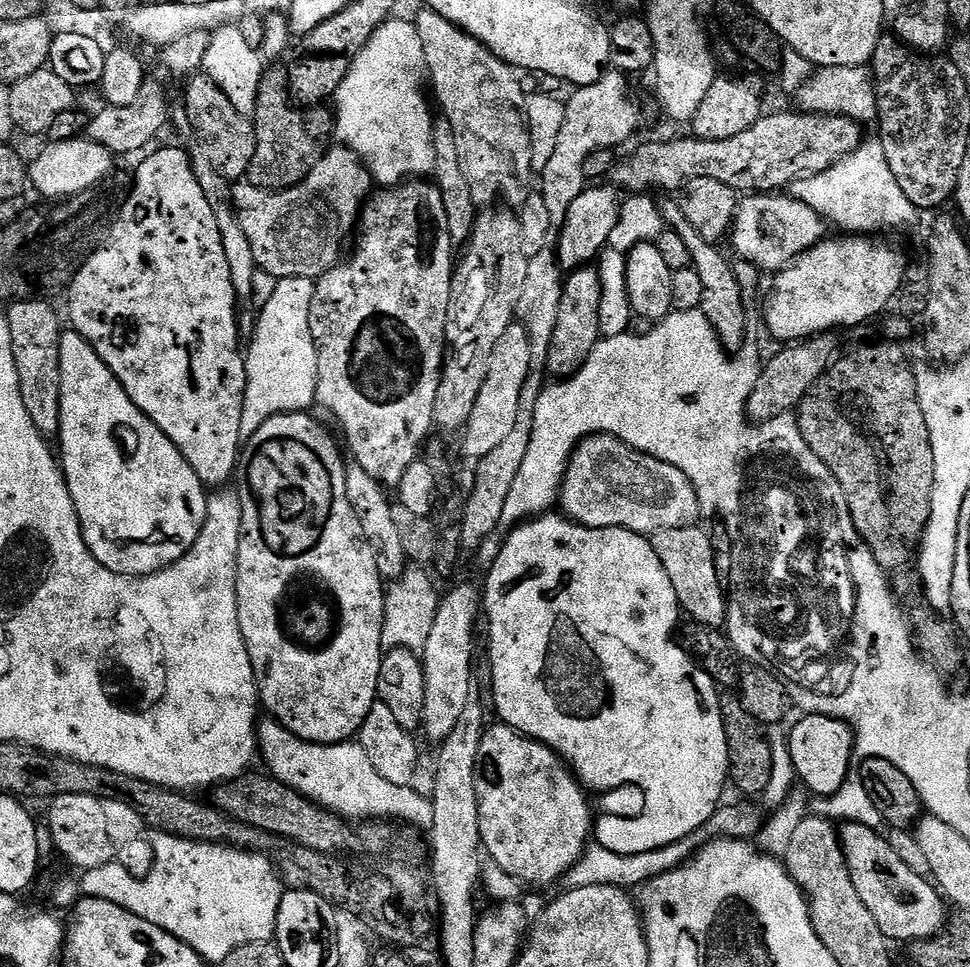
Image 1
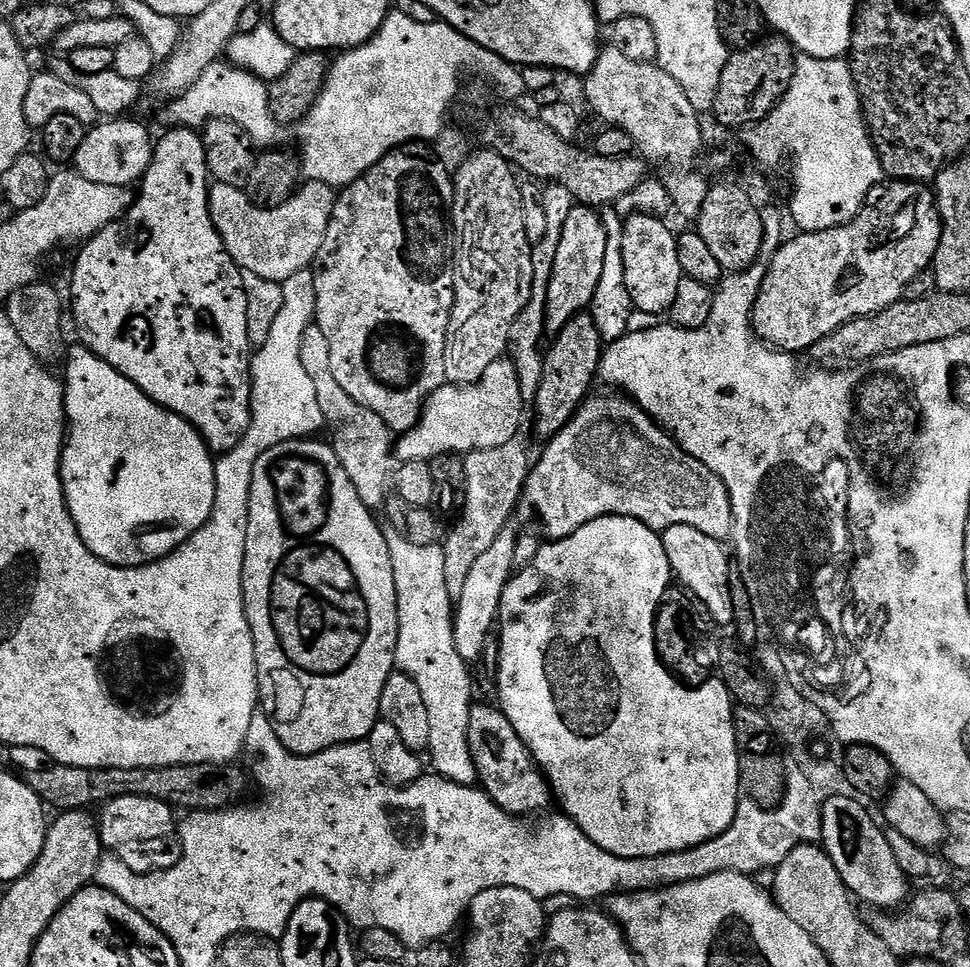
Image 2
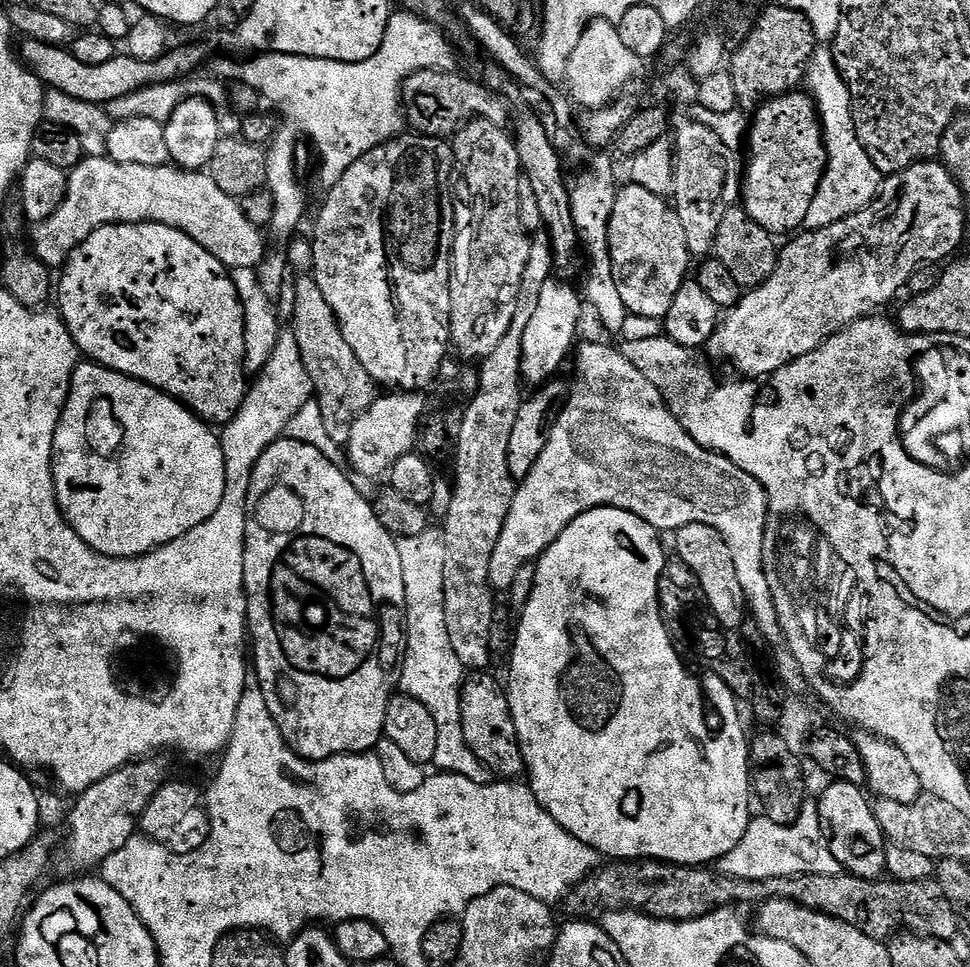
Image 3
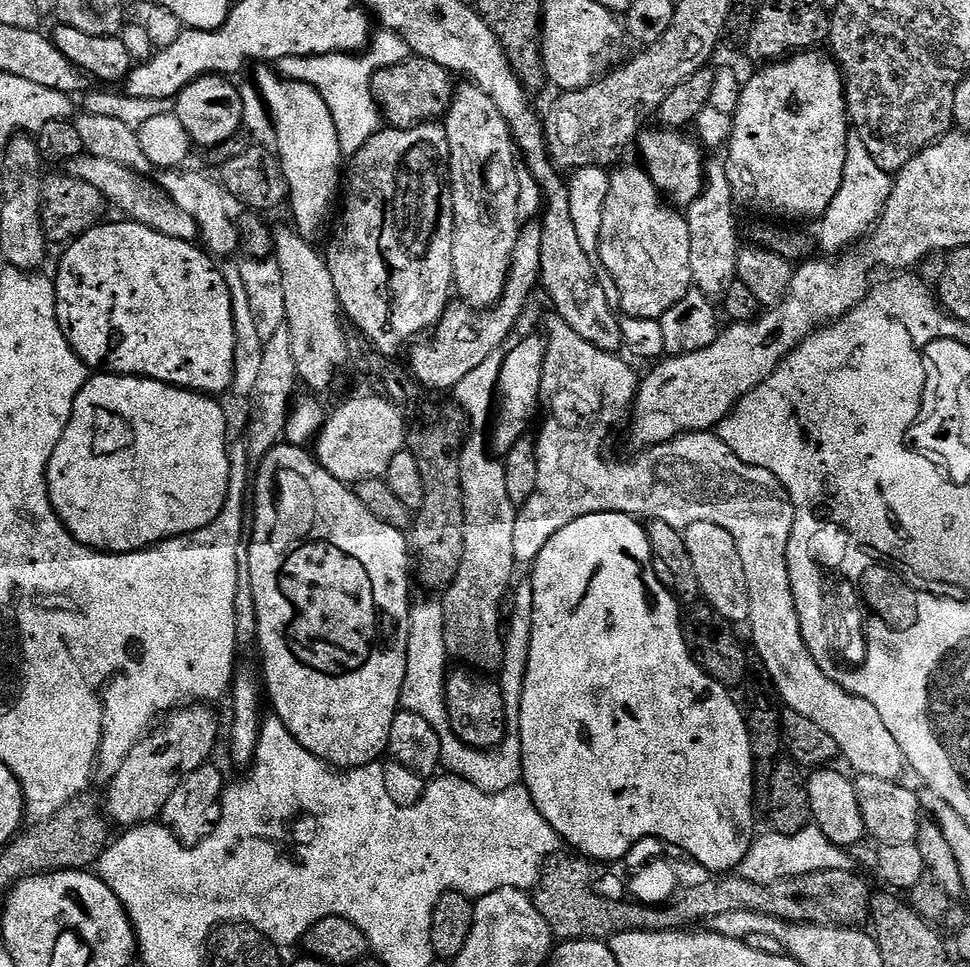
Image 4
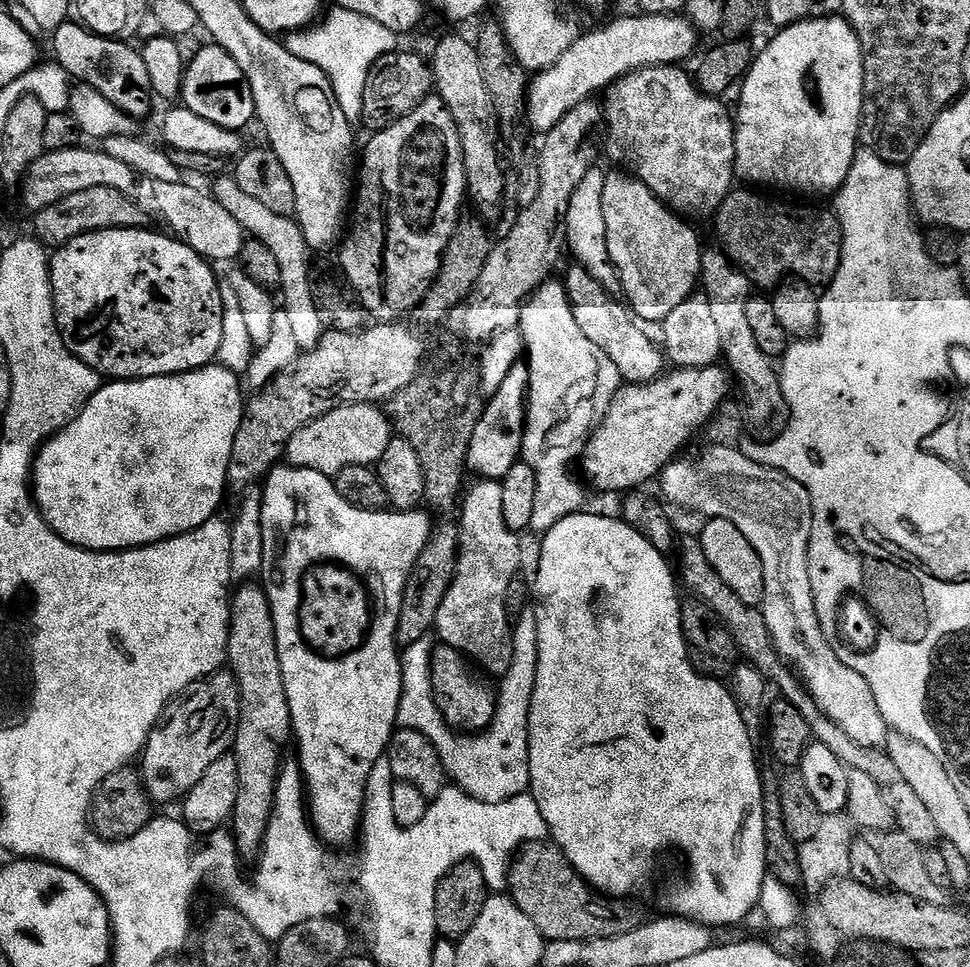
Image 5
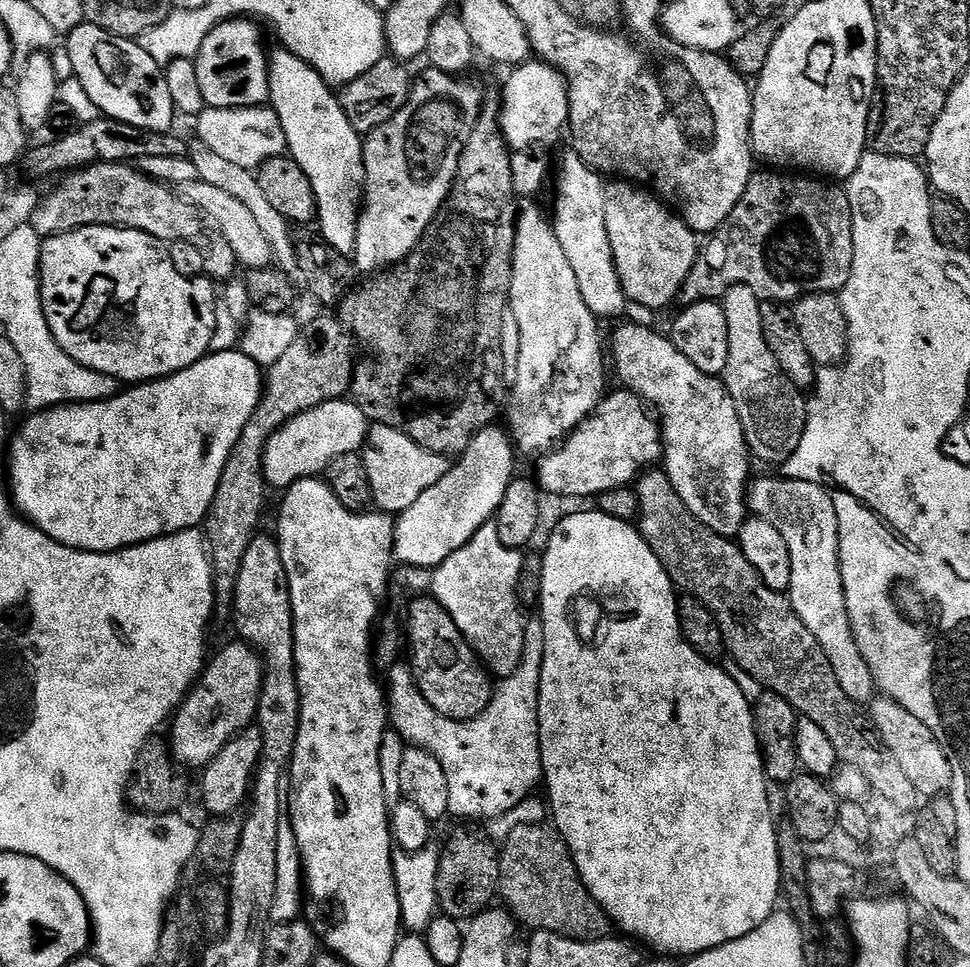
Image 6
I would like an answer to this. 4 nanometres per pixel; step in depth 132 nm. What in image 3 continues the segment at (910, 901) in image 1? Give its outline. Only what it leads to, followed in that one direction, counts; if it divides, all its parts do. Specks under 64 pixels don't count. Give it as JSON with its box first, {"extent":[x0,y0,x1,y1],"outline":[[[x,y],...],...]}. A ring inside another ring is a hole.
{"extent":[818,782,886,879],"outline":[[[833,782],[820,795],[818,803],[824,837],[830,846],[830,854],[838,858],[841,869],[858,878],[881,879],[886,872],[886,841],[865,789],[859,784]]]}

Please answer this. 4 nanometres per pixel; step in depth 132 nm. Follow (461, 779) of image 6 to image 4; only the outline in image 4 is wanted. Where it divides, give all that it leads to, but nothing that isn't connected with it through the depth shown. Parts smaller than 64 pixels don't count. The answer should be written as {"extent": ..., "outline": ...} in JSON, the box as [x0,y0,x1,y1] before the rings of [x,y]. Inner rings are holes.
{"extent":[400,579,534,792],"outline":[[[531,579],[517,583],[512,600],[512,617],[506,620],[504,636],[504,667],[502,687],[504,689],[504,709],[508,733],[497,748],[487,750],[472,748],[462,743],[450,726],[449,710],[445,702],[445,682],[447,680],[450,657],[445,646],[445,612],[443,603],[436,598],[428,598],[411,607],[410,634],[407,638],[406,678],[403,679],[400,695],[401,709],[421,715],[439,738],[440,763],[451,775],[459,776],[467,784],[472,784],[483,792],[501,792],[517,787],[524,779],[522,770],[522,738],[520,737],[520,707],[522,690],[526,682],[526,666],[530,662],[530,638],[532,637],[532,615],[534,614],[534,590]]]}

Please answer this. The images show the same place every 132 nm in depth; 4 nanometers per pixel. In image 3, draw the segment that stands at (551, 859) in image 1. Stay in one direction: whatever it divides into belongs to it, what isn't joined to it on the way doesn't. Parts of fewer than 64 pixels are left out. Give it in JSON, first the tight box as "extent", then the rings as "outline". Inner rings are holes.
{"extent":[460,670,525,778],"outline":[[[476,670],[464,680],[460,692],[461,734],[466,746],[475,754],[493,774],[500,778],[516,778],[525,771],[524,755],[518,742],[514,718],[510,714],[510,702],[505,685],[491,676],[491,671]]]}

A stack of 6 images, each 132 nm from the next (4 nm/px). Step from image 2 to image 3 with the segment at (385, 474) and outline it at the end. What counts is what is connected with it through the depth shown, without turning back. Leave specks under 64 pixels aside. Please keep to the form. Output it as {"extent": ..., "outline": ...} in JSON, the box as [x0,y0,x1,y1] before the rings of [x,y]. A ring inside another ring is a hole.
{"extent":[290,274,378,446],"outline":[[[308,274],[301,275],[299,279],[296,284],[296,297],[292,300],[290,328],[296,334],[302,362],[312,379],[315,399],[320,399],[320,424],[334,443],[344,446],[348,443],[354,422],[376,401],[378,385],[370,378],[370,374],[366,374],[354,350],[346,346],[340,321],[330,310],[330,304],[323,297],[316,279]]]}

